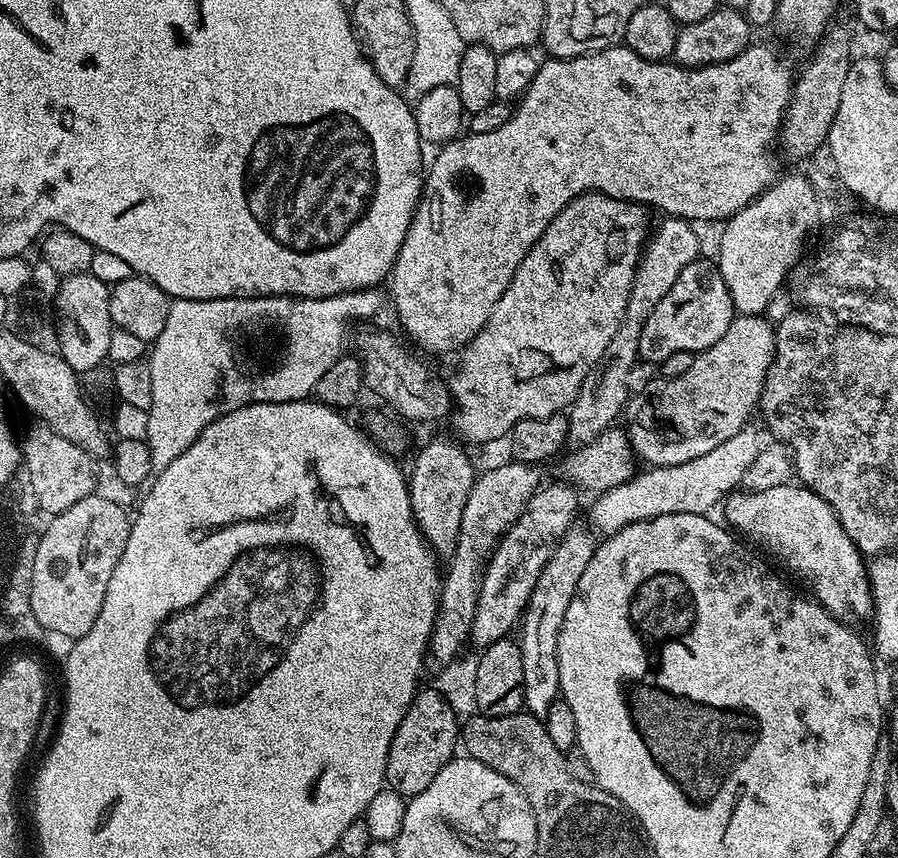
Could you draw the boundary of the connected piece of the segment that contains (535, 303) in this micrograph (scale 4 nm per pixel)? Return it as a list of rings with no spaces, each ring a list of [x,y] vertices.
[[[583,192],[582,195],[575,196],[555,216],[550,222],[550,226],[546,226],[542,238],[538,238],[538,242],[534,242],[534,246],[528,251],[526,258],[522,258],[518,270],[514,270],[514,278],[510,278],[510,286],[506,286],[502,298],[498,298],[498,302],[494,302],[494,310],[490,310],[490,318],[486,318],[486,326],[482,326],[482,330],[478,330],[475,338],[469,344],[464,345],[459,353],[459,356],[461,355],[460,369],[453,374],[452,380],[450,376],[452,403],[454,405],[450,421],[452,420],[453,430],[457,432],[455,435],[465,445],[488,444],[491,440],[502,439],[503,436],[505,439],[511,433],[512,427],[526,418],[546,418],[550,414],[564,412],[571,408],[577,394],[579,394],[583,380],[602,358],[603,351],[606,350],[606,346],[614,337],[619,324],[623,322],[623,316],[630,312],[632,283],[636,277],[636,268],[640,265],[640,254],[644,250],[646,233],[650,228],[648,215],[650,215],[649,209],[643,204],[633,204],[631,200],[610,198],[603,196],[601,192]]]

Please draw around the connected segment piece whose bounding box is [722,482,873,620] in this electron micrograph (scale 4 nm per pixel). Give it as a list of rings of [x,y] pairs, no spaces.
[[[789,482],[782,486],[774,486],[770,490],[758,490],[757,492],[737,490],[723,501],[723,508],[725,516],[723,519],[741,537],[749,536],[749,538],[744,538],[751,541],[753,545],[761,544],[770,555],[783,560],[790,571],[796,572],[798,579],[809,580],[813,592],[811,595],[832,615],[843,620],[851,620],[850,618],[862,618],[866,615],[869,617],[873,613],[867,561],[863,553],[857,550],[853,540],[846,534],[845,528],[838,522],[832,508],[822,497],[801,484]]]

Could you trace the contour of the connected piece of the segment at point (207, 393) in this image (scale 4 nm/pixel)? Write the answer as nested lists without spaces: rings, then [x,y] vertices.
[[[362,288],[359,292],[343,292],[337,296],[327,296],[326,298],[306,298],[305,300],[301,296],[256,296],[255,298],[246,298],[245,300],[178,300],[173,299],[170,306],[170,314],[166,314],[166,326],[162,330],[162,334],[151,345],[152,348],[152,360],[150,359],[150,367],[152,370],[152,381],[154,382],[154,402],[148,408],[149,416],[149,430],[146,443],[149,448],[150,462],[152,463],[152,472],[157,473],[162,470],[166,470],[166,466],[170,466],[170,462],[174,462],[174,458],[178,458],[178,454],[182,454],[191,446],[194,441],[202,434],[202,430],[206,430],[206,426],[210,426],[210,422],[214,422],[220,416],[230,414],[234,410],[238,410],[242,406],[247,404],[277,404],[278,402],[290,402],[291,400],[307,400],[313,395],[318,386],[318,382],[321,378],[327,374],[330,370],[330,366],[334,366],[334,362],[339,360],[342,355],[342,349],[340,347],[344,344],[344,335],[348,332],[348,323],[351,320],[364,320],[367,316],[372,316],[380,308],[380,296],[379,291],[376,288]]]

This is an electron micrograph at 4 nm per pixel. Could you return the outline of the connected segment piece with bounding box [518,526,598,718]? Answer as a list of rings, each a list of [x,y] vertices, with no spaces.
[[[591,527],[569,528],[563,538],[556,543],[556,549],[546,562],[534,590],[530,594],[528,604],[524,608],[522,623],[519,625],[518,643],[522,654],[522,678],[524,679],[524,708],[531,716],[543,718],[546,710],[560,696],[560,679],[558,678],[558,634],[562,630],[562,622],[566,618],[566,610],[570,606],[570,598],[574,598],[578,578],[582,578],[582,570],[590,566],[590,558],[594,558],[598,536]]]

